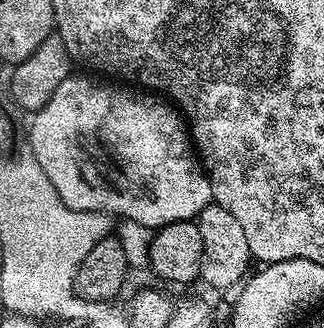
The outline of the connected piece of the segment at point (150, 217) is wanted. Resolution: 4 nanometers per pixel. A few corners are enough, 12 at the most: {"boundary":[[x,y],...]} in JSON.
{"boundary":[[69,76],[31,157],[71,210],[159,228],[213,205],[171,101]]}

